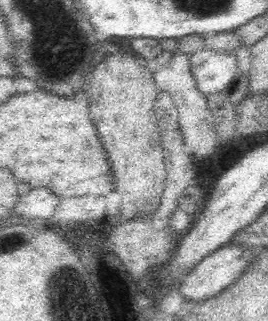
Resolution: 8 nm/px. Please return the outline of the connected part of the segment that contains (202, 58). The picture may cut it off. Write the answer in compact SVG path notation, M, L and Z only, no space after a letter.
M202 49L190 55L190 69L200 93L229 92L239 76L238 58L234 54Z

